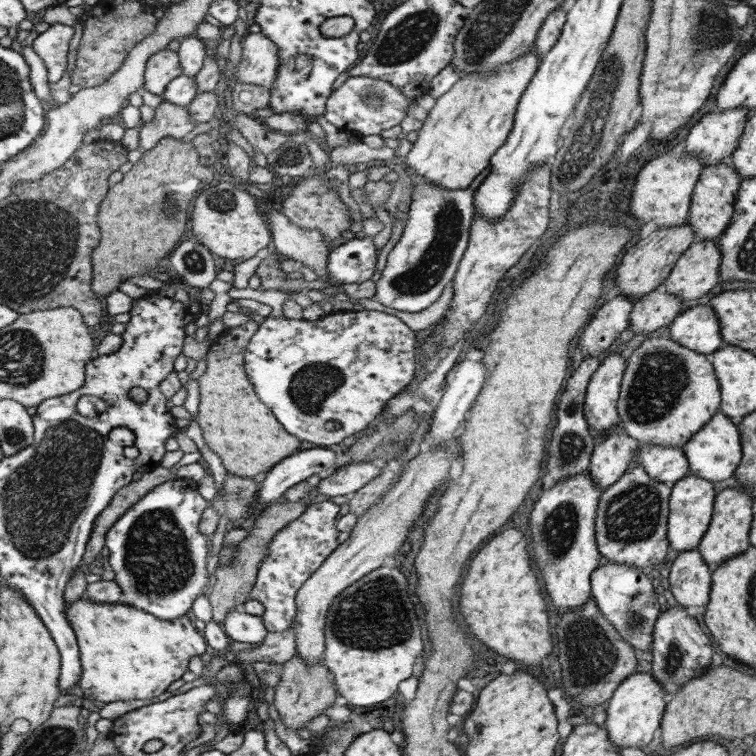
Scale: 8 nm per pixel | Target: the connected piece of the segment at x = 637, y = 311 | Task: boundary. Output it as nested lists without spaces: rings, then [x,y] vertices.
[[[659,284],[641,299],[633,300],[628,317],[628,328],[634,334],[653,332],[671,322],[680,312],[681,299],[665,292],[665,286]]]

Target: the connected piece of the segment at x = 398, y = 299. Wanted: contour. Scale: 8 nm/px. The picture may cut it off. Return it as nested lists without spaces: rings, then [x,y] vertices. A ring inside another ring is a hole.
[[[485,167],[464,189],[444,189],[428,183],[413,169],[404,168],[405,174],[416,184],[408,204],[407,218],[395,242],[385,249],[381,258],[373,299],[399,312],[421,312],[431,306],[441,290],[456,274],[457,266],[469,240],[468,228],[474,206],[473,191],[485,178]]]

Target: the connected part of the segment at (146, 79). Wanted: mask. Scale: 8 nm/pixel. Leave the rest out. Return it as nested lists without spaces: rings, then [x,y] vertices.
[[[168,49],[154,52],[146,62],[146,69],[143,71],[142,90],[162,97],[163,91],[172,78],[182,73],[178,63],[177,53]]]

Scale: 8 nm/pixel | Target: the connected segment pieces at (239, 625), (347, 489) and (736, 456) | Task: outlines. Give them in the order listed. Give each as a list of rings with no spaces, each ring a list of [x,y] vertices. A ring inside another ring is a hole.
[[[240,608],[227,612],[221,622],[221,627],[230,641],[257,644],[257,642],[262,642],[266,635],[266,628],[261,617],[247,614]]]
[[[369,462],[345,463],[326,476],[321,478],[316,485],[317,492],[329,497],[350,496],[362,486],[365,486],[373,477],[381,472],[380,468],[373,466]]]
[[[717,412],[682,446],[682,451],[687,459],[689,474],[707,482],[719,482],[734,474],[741,460],[740,432],[729,417]]]

